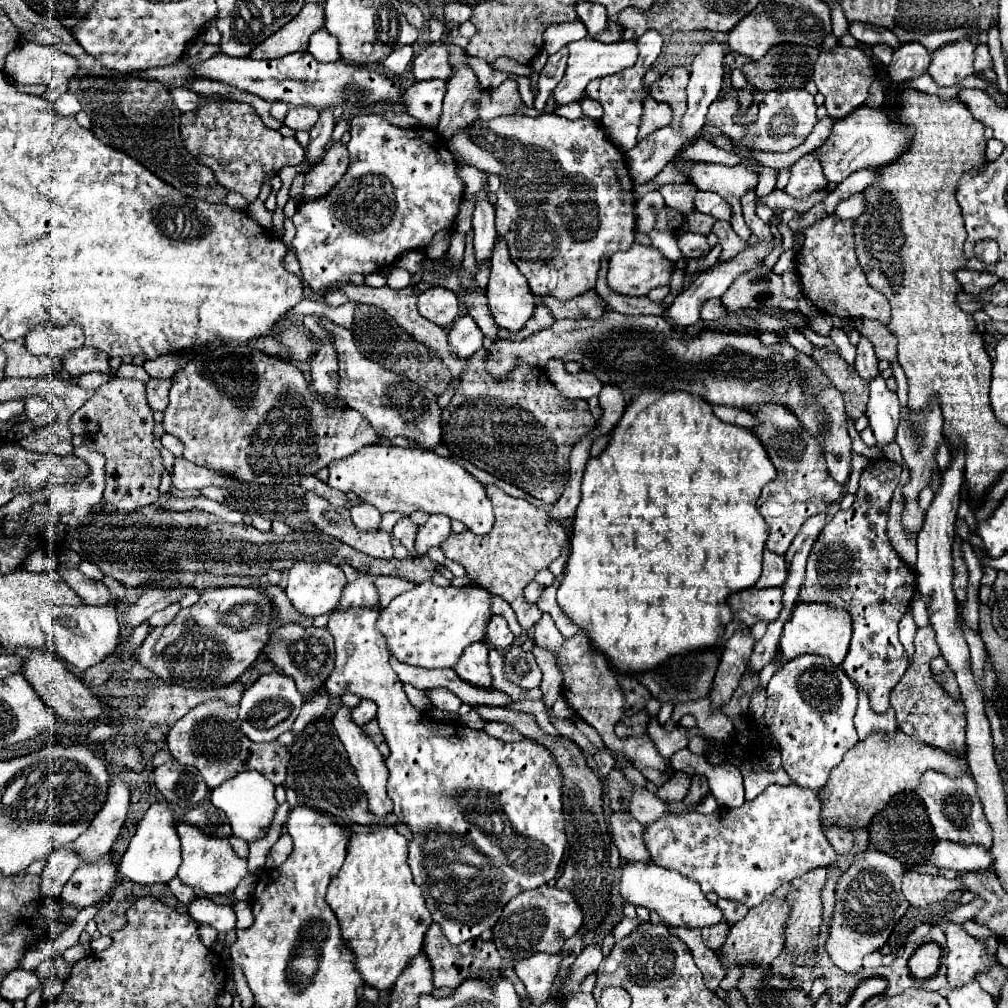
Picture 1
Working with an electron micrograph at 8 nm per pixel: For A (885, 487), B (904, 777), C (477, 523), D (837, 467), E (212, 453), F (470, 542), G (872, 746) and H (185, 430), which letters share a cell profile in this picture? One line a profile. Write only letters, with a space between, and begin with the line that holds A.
A
B G
C
D
E H
F

